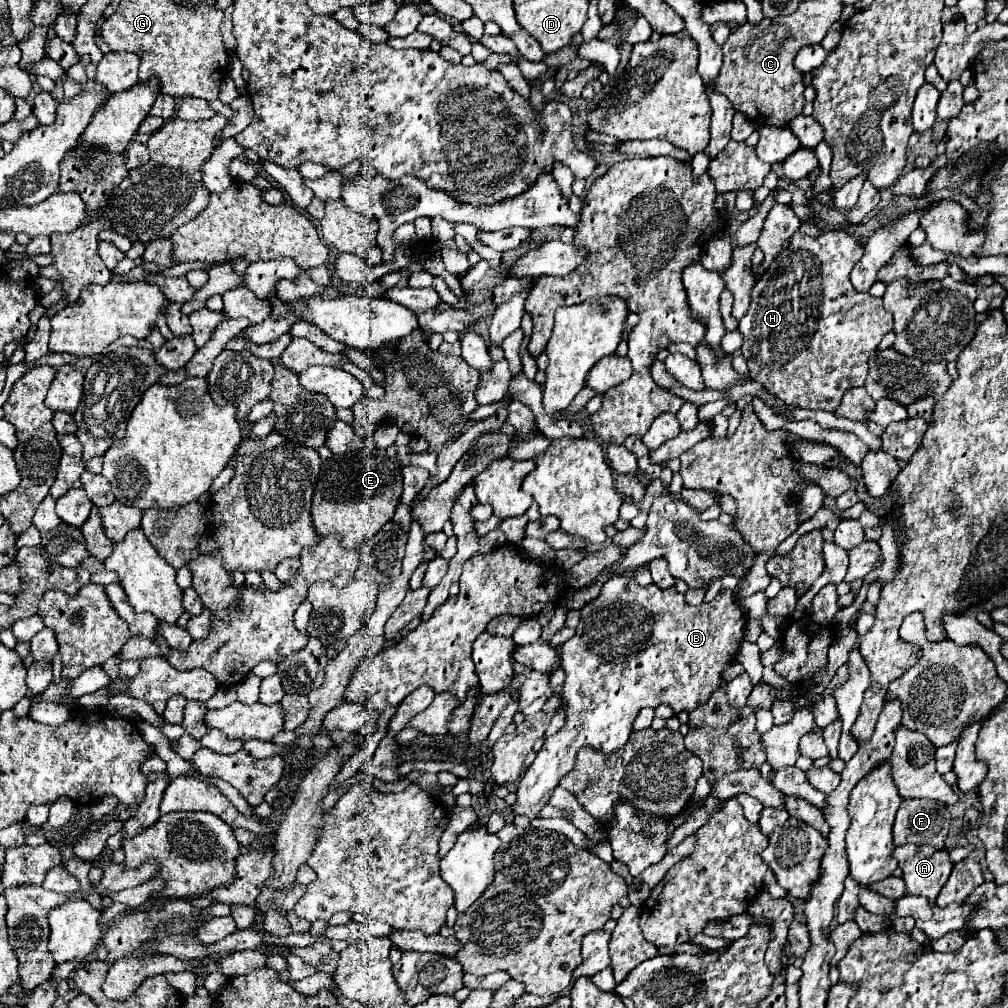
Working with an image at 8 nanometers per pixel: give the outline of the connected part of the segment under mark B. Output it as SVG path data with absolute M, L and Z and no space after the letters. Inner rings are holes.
M622 575L608 579L600 595L590 601L580 613L582 619L576 627L576 635L562 647L562 667L566 671L562 697L568 703L568 719L556 735L546 739L536 761L520 779L516 791L518 801L512 805L514 815L524 815L530 819L538 817L540 809L548 805L550 795L558 787L560 779L574 769L576 753L580 747L590 745L604 753L622 749L632 733L632 723L640 709L666 703L674 709L674 713L690 713L706 703L706 699L720 687L720 673L726 663L734 661L746 629L746 617L734 601L732 591L718 593L714 601L692 607L674 587L664 591L658 589L654 583L648 587L640 587L634 579Z

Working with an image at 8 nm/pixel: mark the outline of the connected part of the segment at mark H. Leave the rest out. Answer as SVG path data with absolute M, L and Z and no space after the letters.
M804 223L752 289L750 309L738 327L744 335L742 355L748 361L750 377L786 405L834 411L850 387L864 385L870 355L882 337L892 331L892 315L882 307L882 299L860 293L850 283L848 275L862 251L862 245L844 231L824 233Z

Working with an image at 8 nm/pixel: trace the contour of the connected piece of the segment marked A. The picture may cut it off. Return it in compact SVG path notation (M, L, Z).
M930 845L896 847L894 859L898 859L898 867L902 869L908 895L924 895L930 903L936 901L954 867L946 849Z

